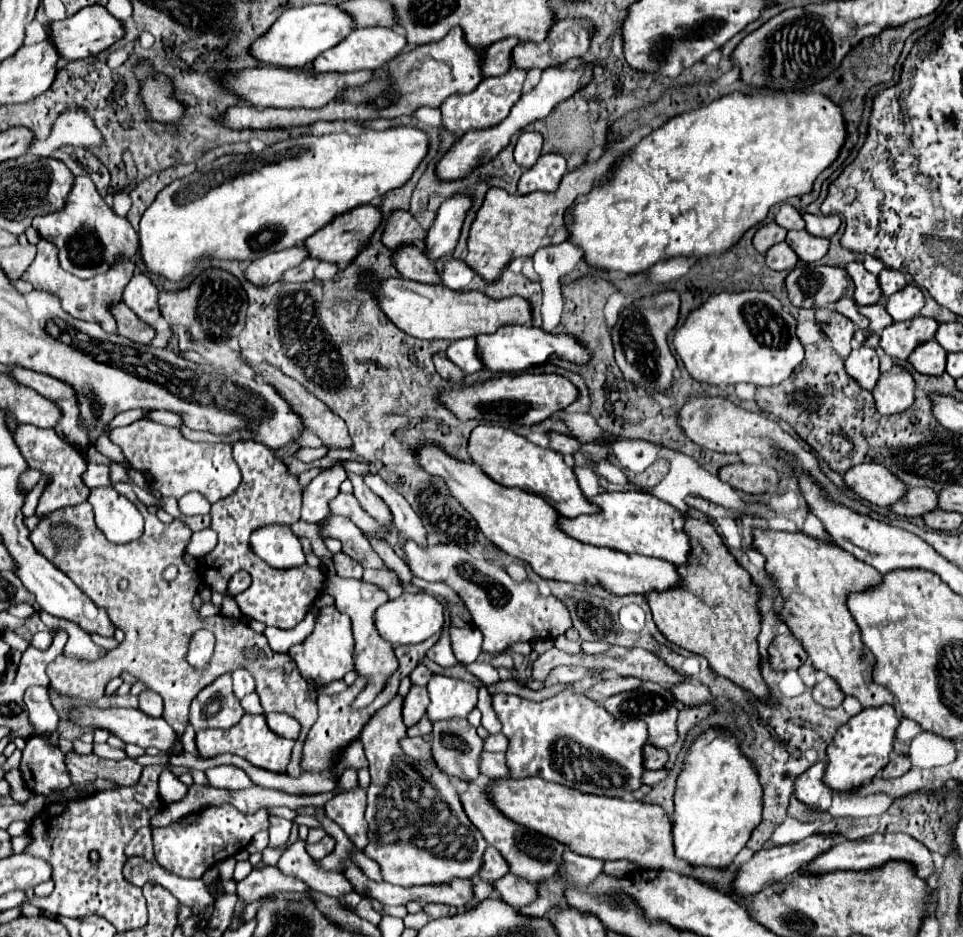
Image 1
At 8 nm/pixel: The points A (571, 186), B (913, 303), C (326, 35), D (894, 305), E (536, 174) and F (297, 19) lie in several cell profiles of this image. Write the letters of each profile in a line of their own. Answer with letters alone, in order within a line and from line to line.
A
B D
C F
E

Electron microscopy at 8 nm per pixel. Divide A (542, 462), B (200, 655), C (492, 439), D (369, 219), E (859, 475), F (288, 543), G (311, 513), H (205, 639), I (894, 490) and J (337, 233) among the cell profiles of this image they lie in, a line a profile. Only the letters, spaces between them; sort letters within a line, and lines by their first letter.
A C
B H
D J
E I
F
G

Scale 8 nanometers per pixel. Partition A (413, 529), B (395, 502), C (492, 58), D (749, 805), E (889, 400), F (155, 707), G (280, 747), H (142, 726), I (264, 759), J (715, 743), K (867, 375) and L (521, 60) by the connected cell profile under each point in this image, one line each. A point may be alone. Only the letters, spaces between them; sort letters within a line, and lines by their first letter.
A B
C
D J
E
F
G I
H
K
L

